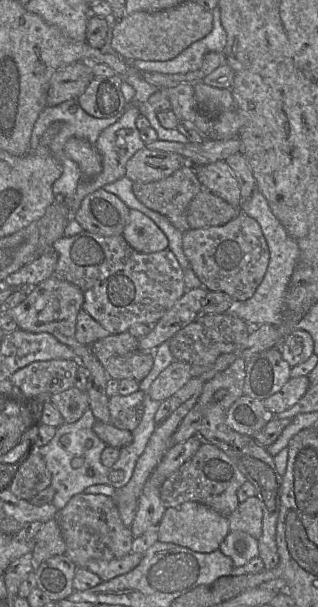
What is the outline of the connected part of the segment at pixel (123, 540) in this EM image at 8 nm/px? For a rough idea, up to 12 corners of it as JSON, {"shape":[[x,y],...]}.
{"shape":[[73,496],[56,516],[85,568],[132,553],[113,498]]}

